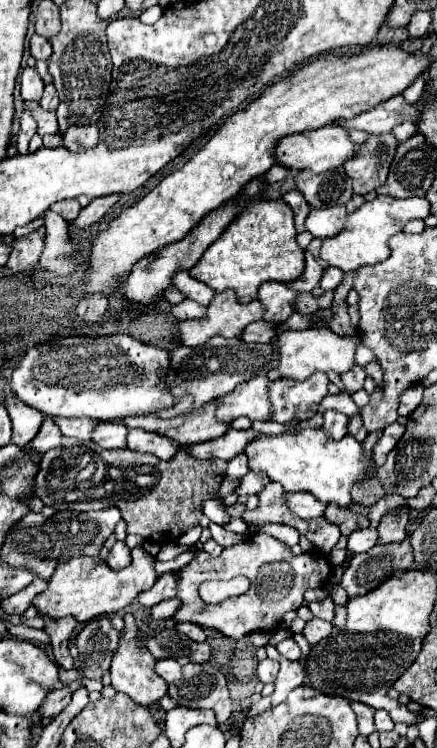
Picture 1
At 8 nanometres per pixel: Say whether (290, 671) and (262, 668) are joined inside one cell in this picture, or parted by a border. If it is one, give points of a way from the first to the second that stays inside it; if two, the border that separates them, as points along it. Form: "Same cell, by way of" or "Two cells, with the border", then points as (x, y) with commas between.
Two cells, with the border (267, 658), (277, 660), (280, 663), (280, 669), (274, 684)

